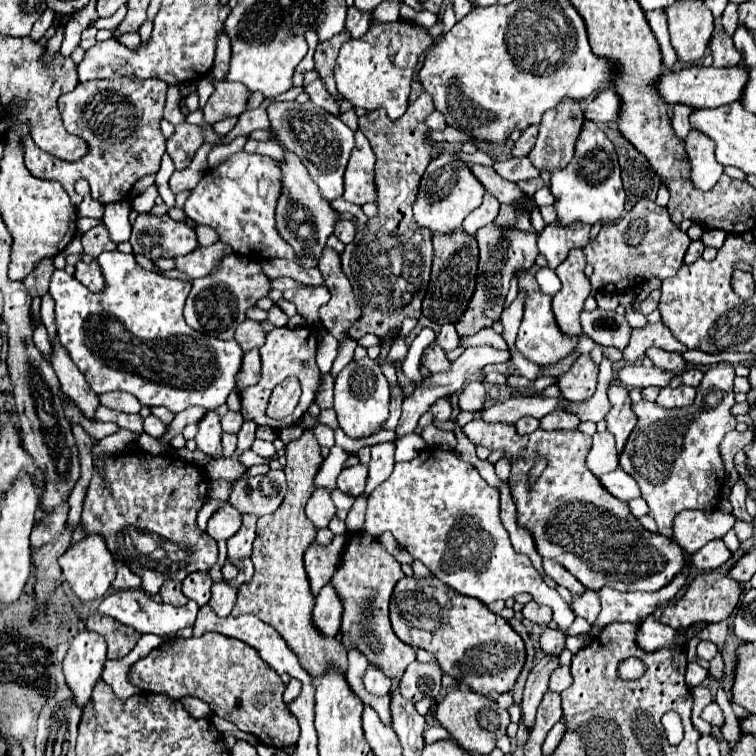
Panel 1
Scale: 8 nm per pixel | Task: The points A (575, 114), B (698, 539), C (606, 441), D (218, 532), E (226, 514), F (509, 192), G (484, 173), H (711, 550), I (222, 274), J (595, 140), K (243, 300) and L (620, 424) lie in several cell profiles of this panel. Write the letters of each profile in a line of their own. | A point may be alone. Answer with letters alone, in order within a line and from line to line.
A
B
C
D E
F G
H
I K
J
L

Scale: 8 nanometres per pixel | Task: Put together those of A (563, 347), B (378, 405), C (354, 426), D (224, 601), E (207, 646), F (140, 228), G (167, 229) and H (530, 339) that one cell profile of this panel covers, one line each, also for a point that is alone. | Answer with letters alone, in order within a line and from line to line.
A H
B C
D
E
F G

